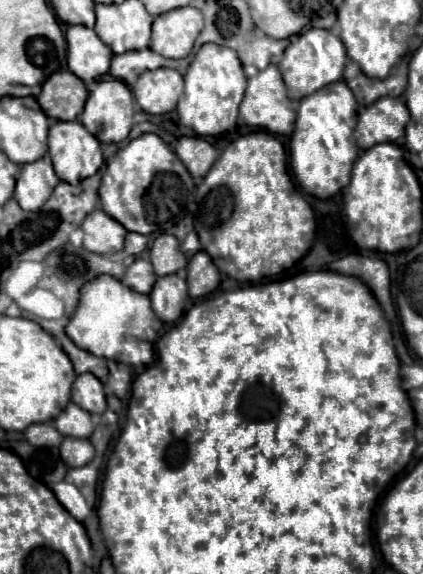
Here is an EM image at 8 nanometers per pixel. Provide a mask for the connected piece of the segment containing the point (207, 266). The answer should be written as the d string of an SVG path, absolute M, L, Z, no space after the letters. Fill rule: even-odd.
M200 250L188 262L188 292L192 298L208 296L220 286L220 272L212 258Z

